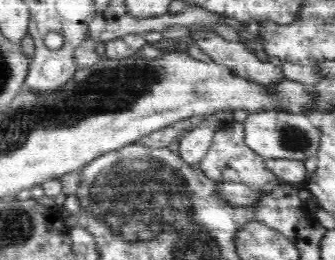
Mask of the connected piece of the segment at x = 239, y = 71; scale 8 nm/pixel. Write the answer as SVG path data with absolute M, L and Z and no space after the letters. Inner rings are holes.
M193 29L192 40L215 63L228 67L234 74L258 85L271 87L284 79L281 66L264 62L243 43L225 40L212 30Z

